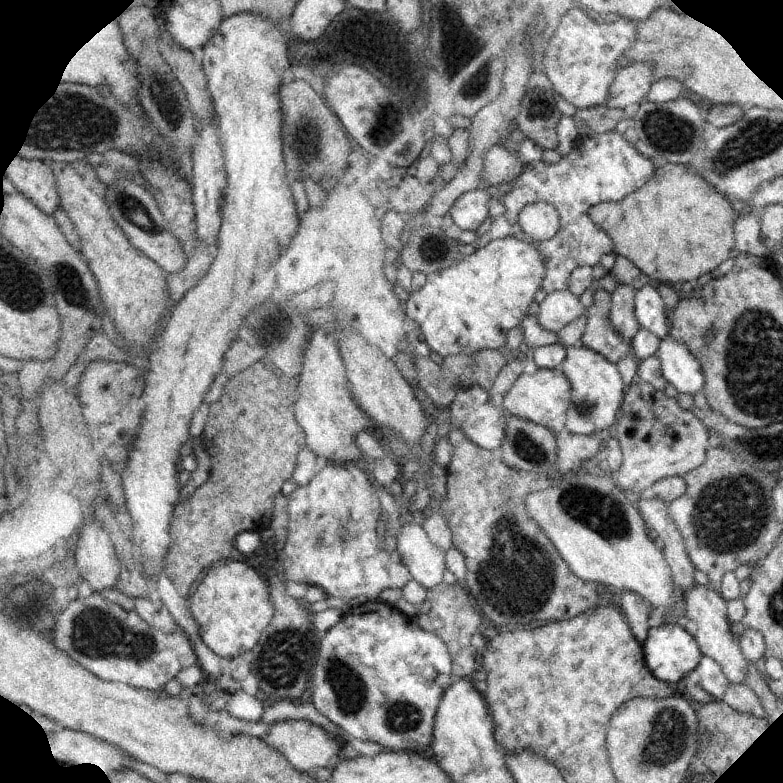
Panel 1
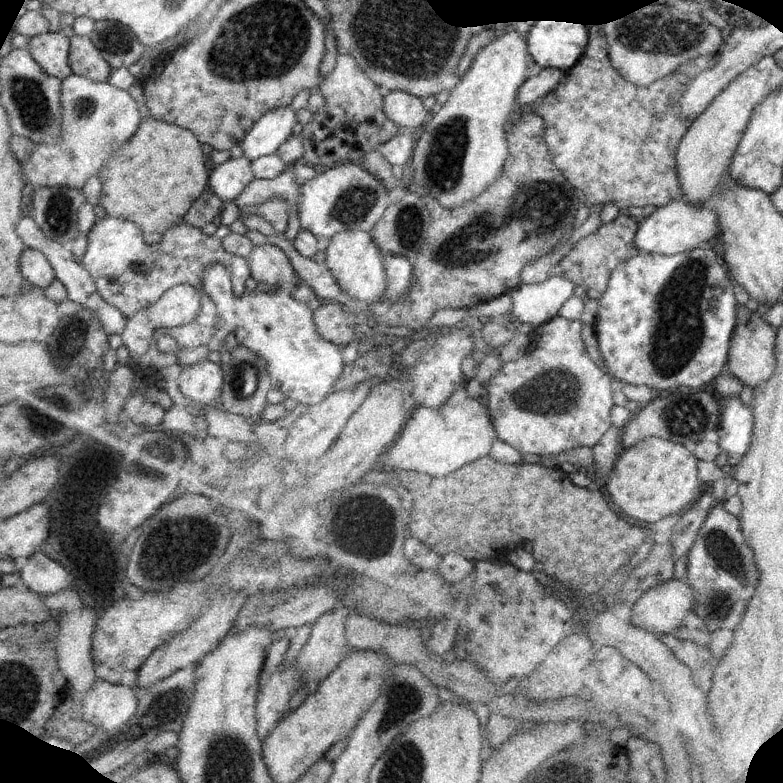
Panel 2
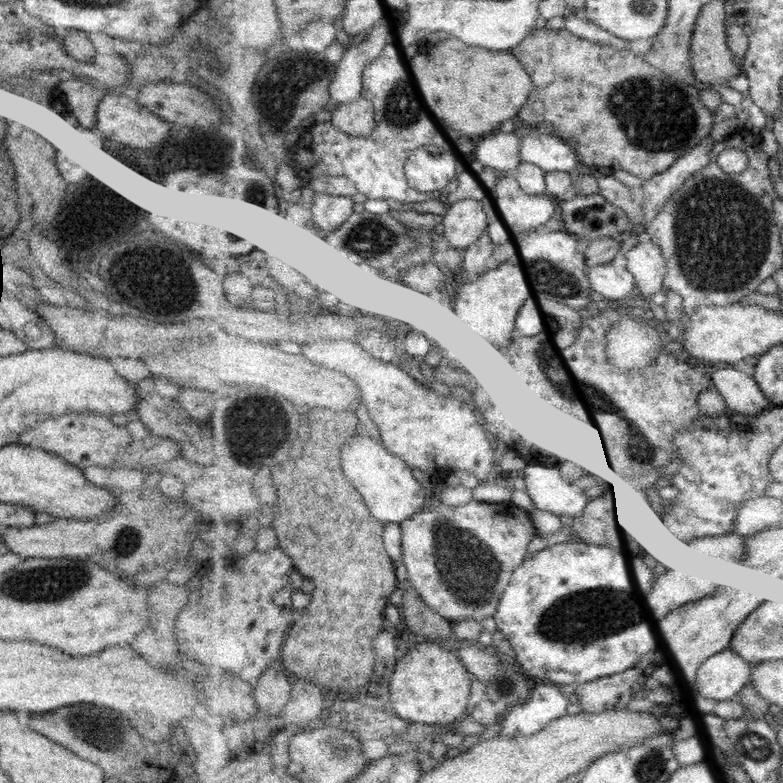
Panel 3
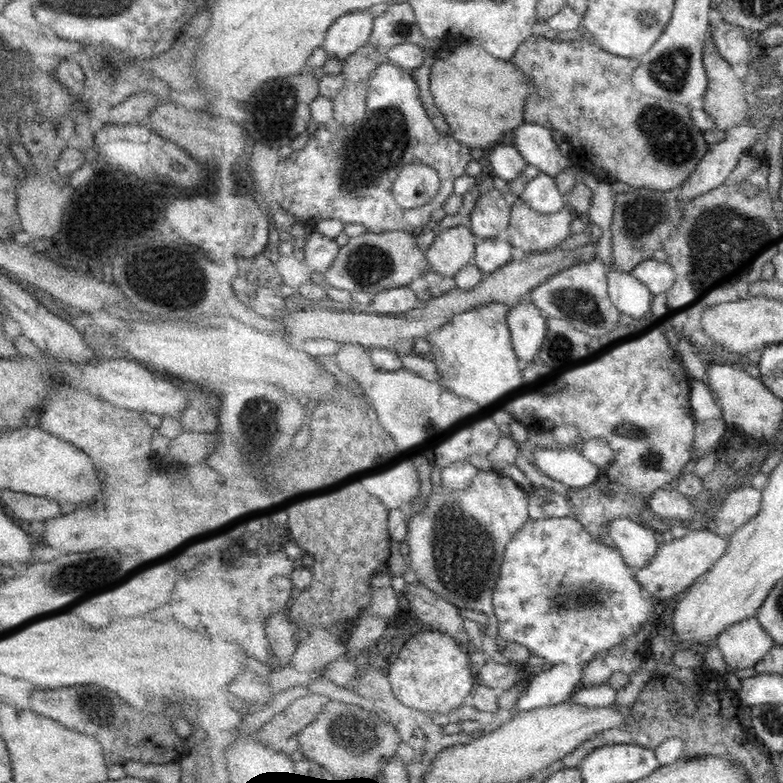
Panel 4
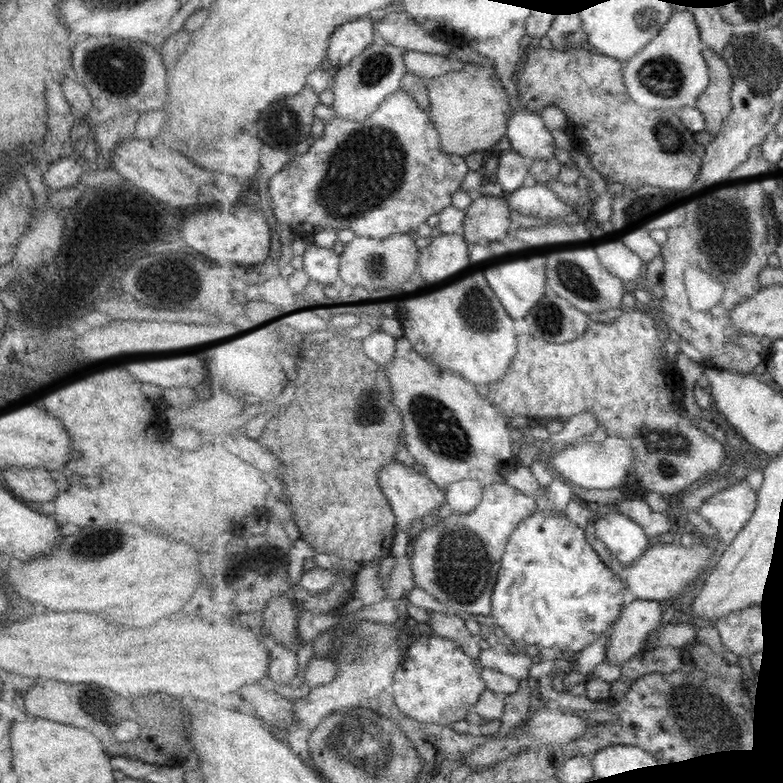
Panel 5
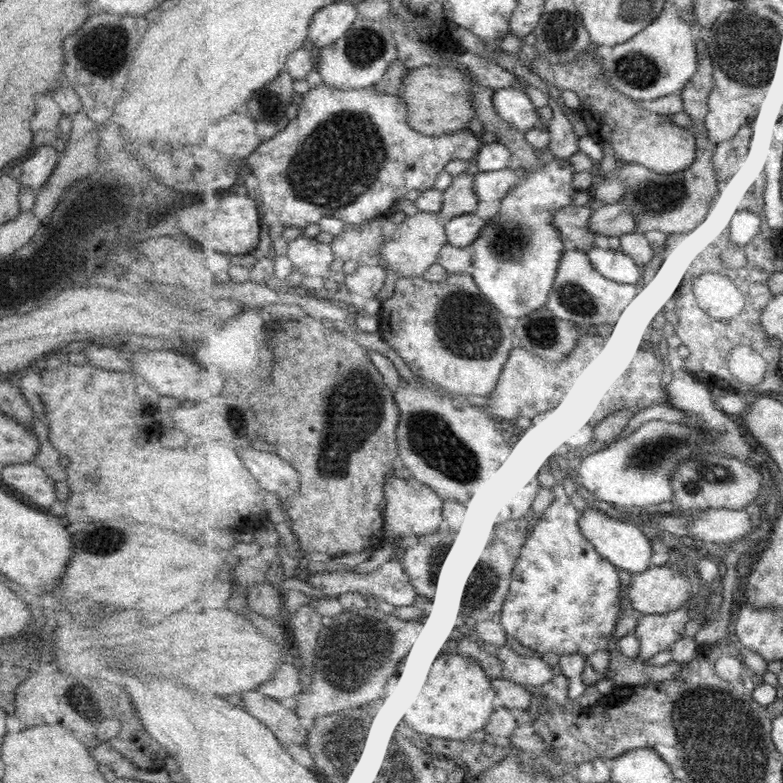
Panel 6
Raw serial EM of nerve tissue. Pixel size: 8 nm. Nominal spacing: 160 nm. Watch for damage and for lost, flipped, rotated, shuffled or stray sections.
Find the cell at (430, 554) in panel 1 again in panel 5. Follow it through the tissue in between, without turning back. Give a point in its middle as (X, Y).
(592, 465)

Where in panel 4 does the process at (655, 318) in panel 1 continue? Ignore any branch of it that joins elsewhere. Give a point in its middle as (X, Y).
(507, 163)

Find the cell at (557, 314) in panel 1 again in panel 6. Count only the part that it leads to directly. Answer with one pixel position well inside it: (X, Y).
(416, 246)

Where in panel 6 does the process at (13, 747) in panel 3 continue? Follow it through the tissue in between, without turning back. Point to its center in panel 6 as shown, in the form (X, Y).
(49, 777)

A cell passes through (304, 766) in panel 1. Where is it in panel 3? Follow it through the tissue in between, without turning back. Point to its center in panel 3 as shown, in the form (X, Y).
(612, 693)

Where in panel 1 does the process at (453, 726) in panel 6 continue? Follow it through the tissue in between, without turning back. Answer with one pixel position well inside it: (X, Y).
(232, 606)

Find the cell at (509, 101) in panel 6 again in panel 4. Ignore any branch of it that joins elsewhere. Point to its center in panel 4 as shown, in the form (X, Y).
(536, 143)

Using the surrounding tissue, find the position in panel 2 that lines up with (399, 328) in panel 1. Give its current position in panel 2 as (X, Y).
(329, 403)

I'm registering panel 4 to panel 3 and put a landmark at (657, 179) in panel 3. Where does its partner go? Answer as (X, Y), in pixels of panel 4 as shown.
(664, 198)

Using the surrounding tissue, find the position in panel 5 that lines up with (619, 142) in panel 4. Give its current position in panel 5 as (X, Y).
(618, 145)

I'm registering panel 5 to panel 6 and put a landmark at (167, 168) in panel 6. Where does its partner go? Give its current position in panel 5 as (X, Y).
(184, 188)

